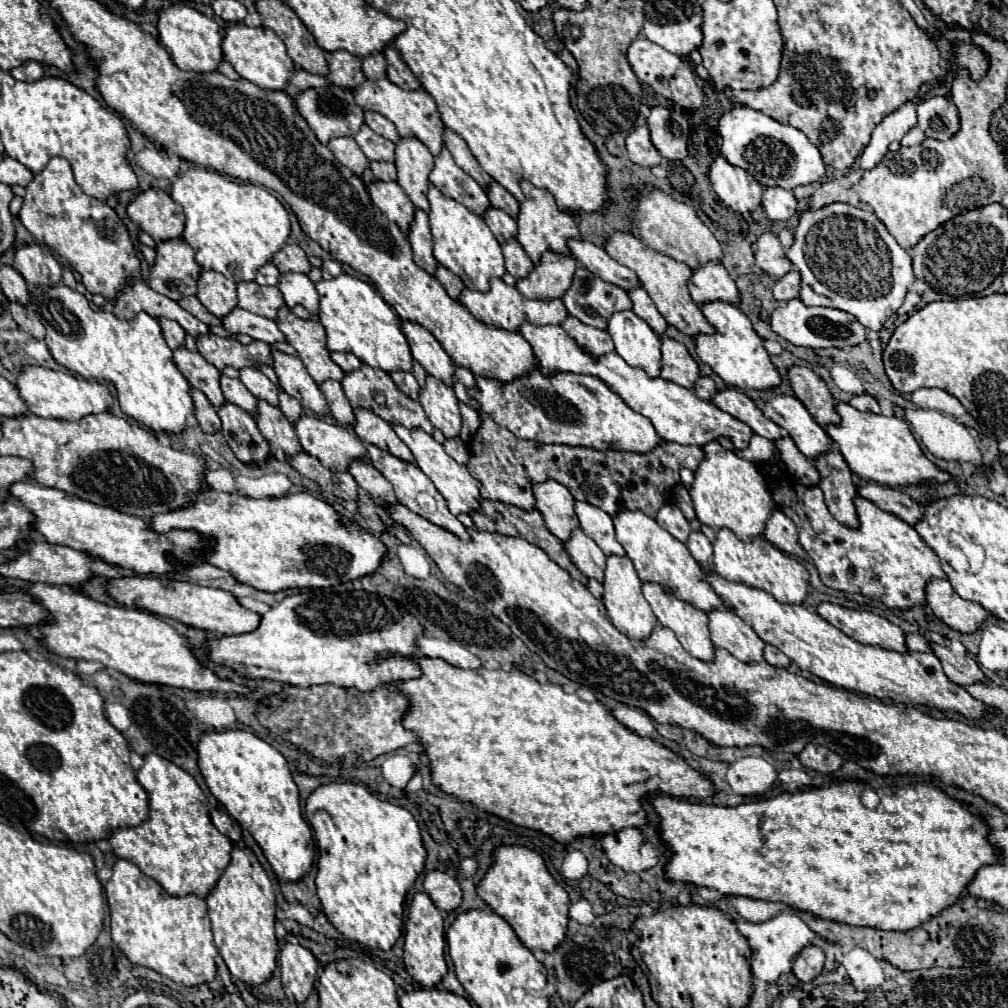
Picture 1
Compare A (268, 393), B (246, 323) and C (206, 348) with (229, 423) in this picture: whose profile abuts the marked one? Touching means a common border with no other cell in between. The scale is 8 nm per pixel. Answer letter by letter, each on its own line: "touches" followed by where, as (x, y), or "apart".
A: apart
B: apart
C: apart

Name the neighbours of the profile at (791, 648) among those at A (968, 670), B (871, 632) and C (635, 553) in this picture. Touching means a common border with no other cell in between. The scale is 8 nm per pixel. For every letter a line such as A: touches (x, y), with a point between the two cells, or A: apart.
A: touches (943, 669)
B: touches (856, 639)
C: touches (712, 589)

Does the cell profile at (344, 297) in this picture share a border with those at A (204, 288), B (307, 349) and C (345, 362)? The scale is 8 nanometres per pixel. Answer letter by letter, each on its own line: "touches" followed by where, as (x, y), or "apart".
A: apart
B: touches (324, 332)
C: touches (349, 353)

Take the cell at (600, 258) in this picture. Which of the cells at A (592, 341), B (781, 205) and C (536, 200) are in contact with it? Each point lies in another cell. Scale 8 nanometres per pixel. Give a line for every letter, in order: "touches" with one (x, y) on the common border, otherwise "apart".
A: apart
B: apart
C: touches (567, 244)

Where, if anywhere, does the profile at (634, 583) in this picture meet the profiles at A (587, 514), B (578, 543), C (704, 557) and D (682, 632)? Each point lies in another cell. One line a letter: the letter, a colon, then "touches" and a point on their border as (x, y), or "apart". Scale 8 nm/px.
A: touches (615, 554)
B: touches (603, 568)
C: apart
D: touches (648, 603)

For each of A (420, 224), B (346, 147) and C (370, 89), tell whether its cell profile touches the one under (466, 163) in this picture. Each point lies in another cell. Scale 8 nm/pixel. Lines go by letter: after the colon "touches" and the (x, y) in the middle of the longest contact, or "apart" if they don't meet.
A: apart
B: apart
C: touches (442, 137)

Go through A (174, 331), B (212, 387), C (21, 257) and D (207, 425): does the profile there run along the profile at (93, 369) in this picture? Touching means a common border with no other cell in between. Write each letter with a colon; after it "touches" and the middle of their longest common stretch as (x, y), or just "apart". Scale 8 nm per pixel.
A: touches (163, 336)
B: touches (179, 370)
C: touches (44, 285)
D: touches (191, 400)

